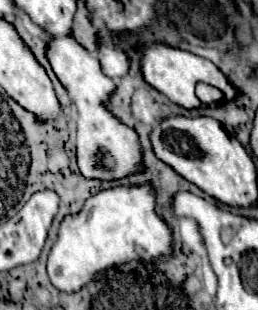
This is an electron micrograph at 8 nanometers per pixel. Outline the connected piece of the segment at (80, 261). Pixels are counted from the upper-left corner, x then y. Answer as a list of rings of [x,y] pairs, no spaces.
[[[116,185],[102,189],[84,201],[82,209],[74,215],[66,215],[58,229],[58,239],[48,255],[48,277],[52,285],[64,293],[74,293],[86,287],[94,277],[110,267],[130,263],[130,261],[156,261],[160,257],[168,259],[174,251],[172,227],[156,213],[156,193],[152,185]]]

